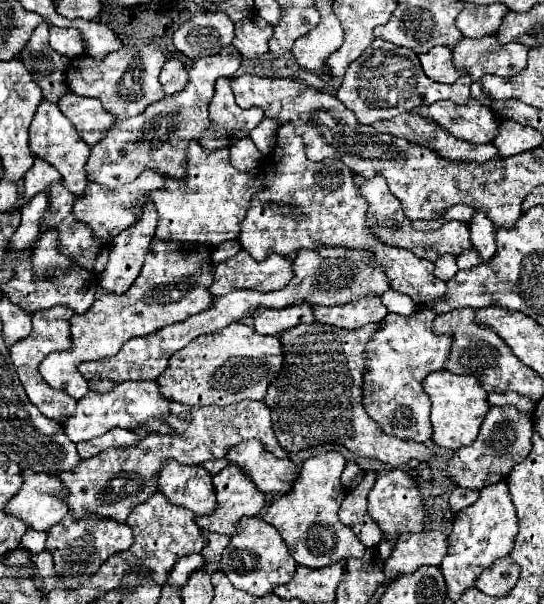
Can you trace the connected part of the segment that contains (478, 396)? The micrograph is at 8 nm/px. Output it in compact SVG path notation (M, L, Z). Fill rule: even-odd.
M434 371L430 373L424 381L422 387L426 395L432 401L432 441L442 447L442 449L460 449L464 445L472 445L476 441L480 423L484 421L490 405L486 401L488 393L478 385L476 377L466 377L466 375L452 375L446 371Z

